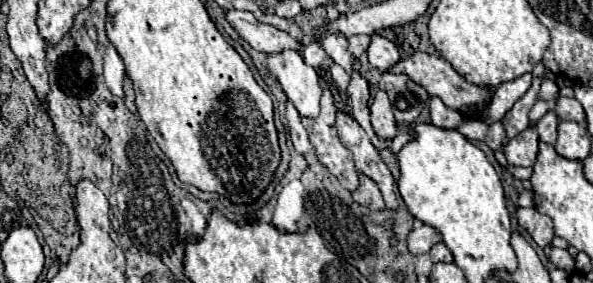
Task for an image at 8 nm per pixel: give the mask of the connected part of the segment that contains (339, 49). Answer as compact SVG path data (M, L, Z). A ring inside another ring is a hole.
M327 35L323 41L321 41L321 47L327 51L327 55L339 63L347 73L351 73L351 61L353 61L353 55L347 53L347 39L341 37L341 35Z

